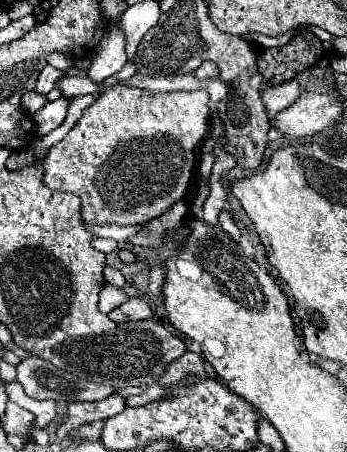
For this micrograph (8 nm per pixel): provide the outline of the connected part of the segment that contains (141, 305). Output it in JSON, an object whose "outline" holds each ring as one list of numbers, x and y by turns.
{"outline":[[127,298,119,308,109,312,109,318,115,322,125,322,125,320,149,320,153,318,153,310,143,298]]}

